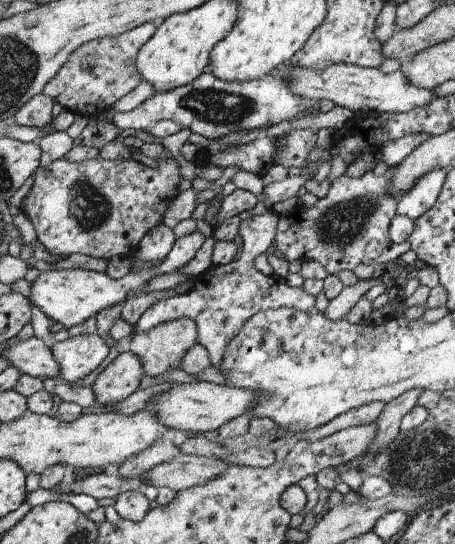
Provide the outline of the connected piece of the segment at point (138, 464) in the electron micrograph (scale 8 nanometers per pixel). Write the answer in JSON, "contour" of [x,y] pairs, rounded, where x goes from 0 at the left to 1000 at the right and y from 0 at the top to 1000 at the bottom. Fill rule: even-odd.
{"contour":[[[380,814],[363,818],[330,818],[321,822],[295,847],[279,847],[259,858],[259,871],[279,881],[295,881],[301,875],[314,873],[323,864],[369,847],[371,842],[391,838],[396,833],[393,822]]]}

